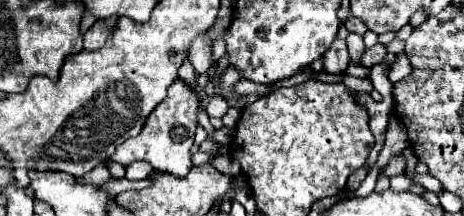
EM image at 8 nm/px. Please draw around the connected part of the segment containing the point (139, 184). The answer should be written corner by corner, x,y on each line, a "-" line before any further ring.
123,177
121,179
112,178
106,184
101,185
101,190
109,192
109,194
117,195
127,190
140,190
151,185
151,178
148,177
144,180
131,181

